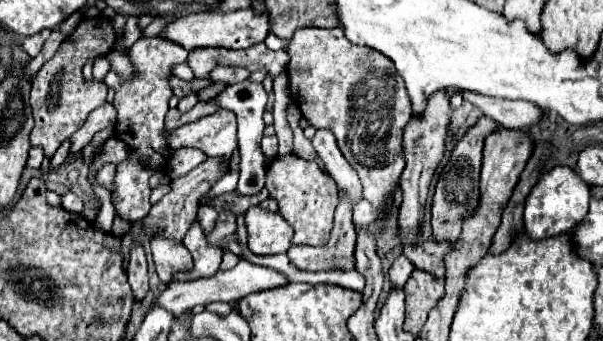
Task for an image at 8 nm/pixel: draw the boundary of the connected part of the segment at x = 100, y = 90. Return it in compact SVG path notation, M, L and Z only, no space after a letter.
M88 17L80 21L80 25L74 29L74 33L62 43L58 53L42 65L42 69L32 79L32 91L30 91L30 103L34 111L36 125L30 133L30 145L42 147L44 157L52 159L56 149L74 133L78 131L88 113L96 107L106 103L108 87L100 81L86 81L82 75L82 67L90 57L100 57L108 51L112 51L116 43L116 35L112 29L110 19L100 17Z

